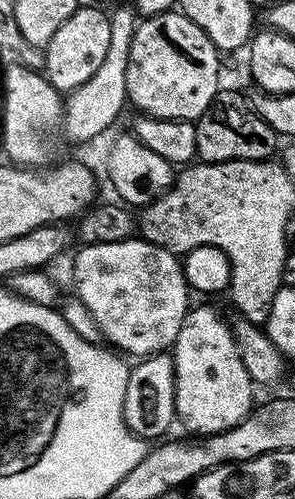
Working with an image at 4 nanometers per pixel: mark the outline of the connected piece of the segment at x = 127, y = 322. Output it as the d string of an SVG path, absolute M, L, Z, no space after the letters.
M141 237L119 243L91 243L81 250L74 259L74 287L78 290L75 292L77 298L88 305L88 313L92 313L101 327L105 342L119 352L138 355L134 357L156 355L173 348L188 310L186 274L182 272L179 256L147 243Z

